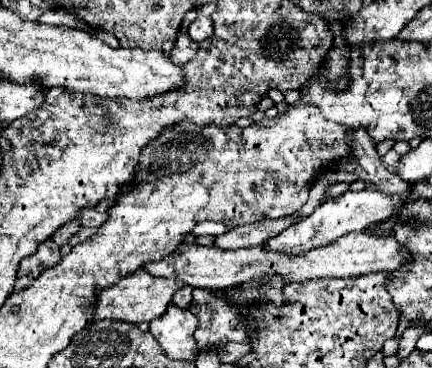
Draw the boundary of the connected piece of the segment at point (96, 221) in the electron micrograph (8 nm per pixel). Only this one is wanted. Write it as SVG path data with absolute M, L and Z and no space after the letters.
M82 209L78 219L82 227L100 227L106 221L106 213L98 213L96 209Z

